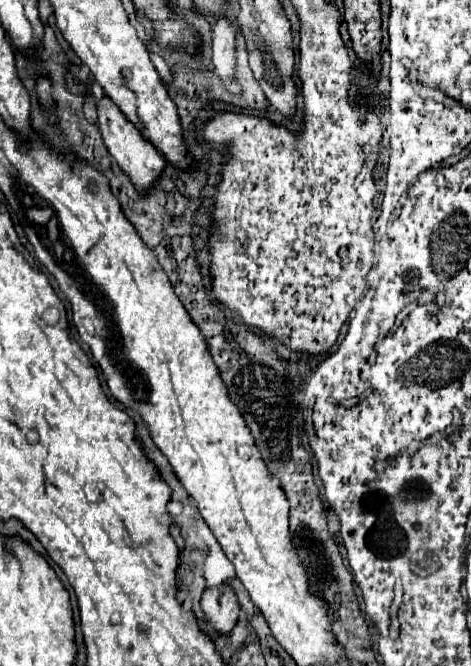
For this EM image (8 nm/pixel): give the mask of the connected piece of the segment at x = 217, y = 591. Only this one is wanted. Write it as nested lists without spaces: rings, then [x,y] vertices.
[[[222,582],[218,586],[206,588],[202,594],[202,610],[208,616],[208,622],[222,634],[228,634],[236,622],[240,604],[236,600],[234,590],[228,582]]]

